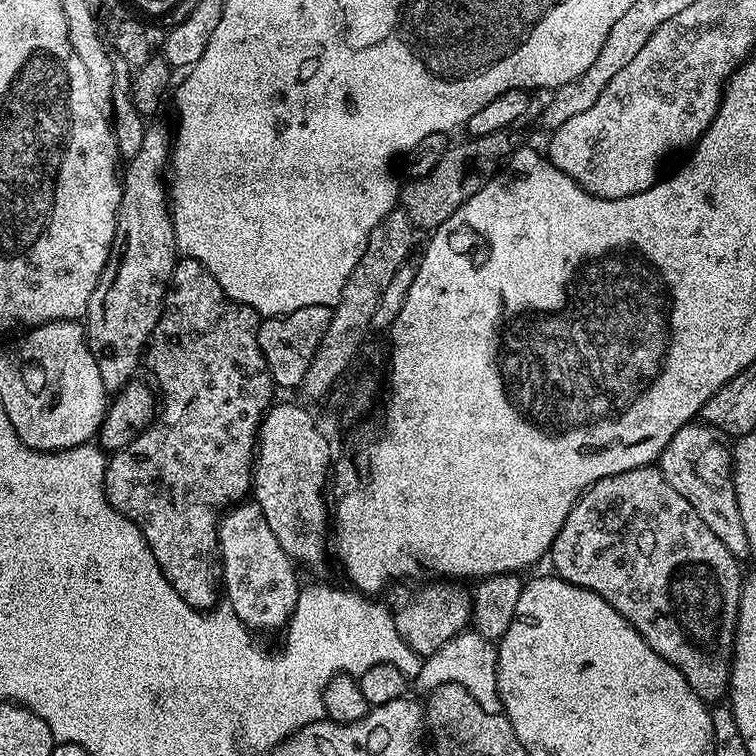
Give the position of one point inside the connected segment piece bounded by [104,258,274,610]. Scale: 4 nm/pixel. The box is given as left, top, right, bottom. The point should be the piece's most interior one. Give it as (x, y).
(175, 481)

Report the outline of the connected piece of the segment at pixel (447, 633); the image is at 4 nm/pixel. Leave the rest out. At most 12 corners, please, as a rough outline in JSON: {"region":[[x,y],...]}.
{"region":[[460,582],[396,596],[398,634],[421,658],[469,627]]}

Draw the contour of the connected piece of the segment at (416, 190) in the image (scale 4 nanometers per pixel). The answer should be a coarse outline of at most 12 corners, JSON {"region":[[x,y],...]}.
{"region":[[507,131],[464,138],[398,204],[434,230],[504,167]]}

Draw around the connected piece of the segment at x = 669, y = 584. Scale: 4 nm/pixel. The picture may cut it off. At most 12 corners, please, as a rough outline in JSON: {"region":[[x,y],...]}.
{"region":[[659,467],[580,493],[555,575],[706,702],[742,575]]}

